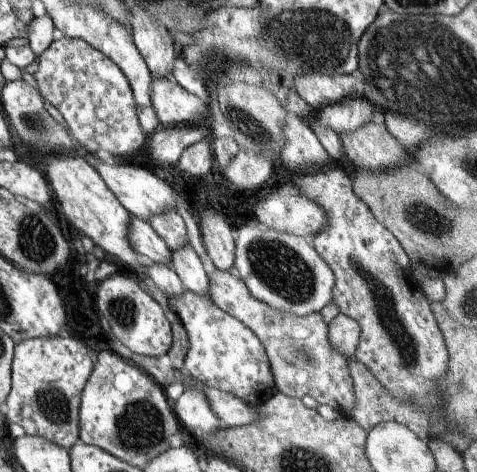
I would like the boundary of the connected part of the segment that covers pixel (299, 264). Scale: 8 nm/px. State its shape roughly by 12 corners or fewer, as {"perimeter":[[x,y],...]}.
{"perimeter":[[235,227],[230,272],[301,317],[331,301],[334,273],[309,239]]}

